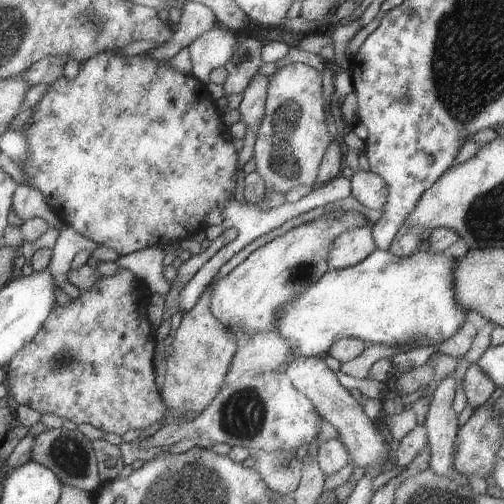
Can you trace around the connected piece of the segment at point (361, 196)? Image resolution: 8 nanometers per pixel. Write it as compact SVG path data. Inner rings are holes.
M360 170L350 179L352 195L358 203L374 210L383 209L388 200L386 180L371 171Z

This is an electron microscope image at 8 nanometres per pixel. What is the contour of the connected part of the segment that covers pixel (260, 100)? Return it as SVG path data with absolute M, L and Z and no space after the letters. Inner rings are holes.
M256 74L243 93L240 104L243 129L258 134L258 128L265 116L266 92L268 92L268 77Z

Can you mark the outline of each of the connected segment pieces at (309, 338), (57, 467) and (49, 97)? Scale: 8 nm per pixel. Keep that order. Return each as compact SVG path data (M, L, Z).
M374 250L362 262L344 269L328 270L316 284L276 310L276 331L288 340L292 356L320 357L340 338L356 338L364 344L382 344L398 348L440 346L466 322L468 310L454 300L454 268L458 258L443 253L416 252L412 256L395 256L389 251Z
M64 427L46 429L37 438L33 460L52 468L65 484L83 489L88 493L96 492L102 486L92 442L84 436L84 432L79 432L77 429L67 430Z
M106 50L92 58L88 58L81 71L74 80L60 78L58 82L49 86L45 97L33 108L33 117L23 128L28 134L32 160L26 164L16 165L14 171L21 183L30 184L44 192L46 202L58 211L67 225L76 228L93 243L102 244L102 247L112 248L119 255L128 255L149 247L171 245L190 239L202 229L207 228L204 218L214 208L224 208L224 204L234 196L236 190L236 176L238 176L238 156L232 139L237 135L233 129L226 126L223 116L220 115L217 102L208 91L206 84L193 75L182 74L174 66L164 60L152 60L146 54L138 56L124 56L119 50Z

